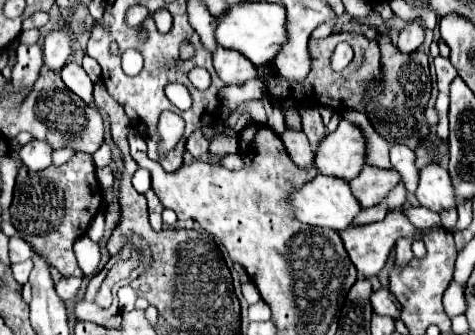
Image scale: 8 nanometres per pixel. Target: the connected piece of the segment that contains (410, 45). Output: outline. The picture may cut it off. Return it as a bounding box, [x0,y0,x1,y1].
[397,21,425,53]

